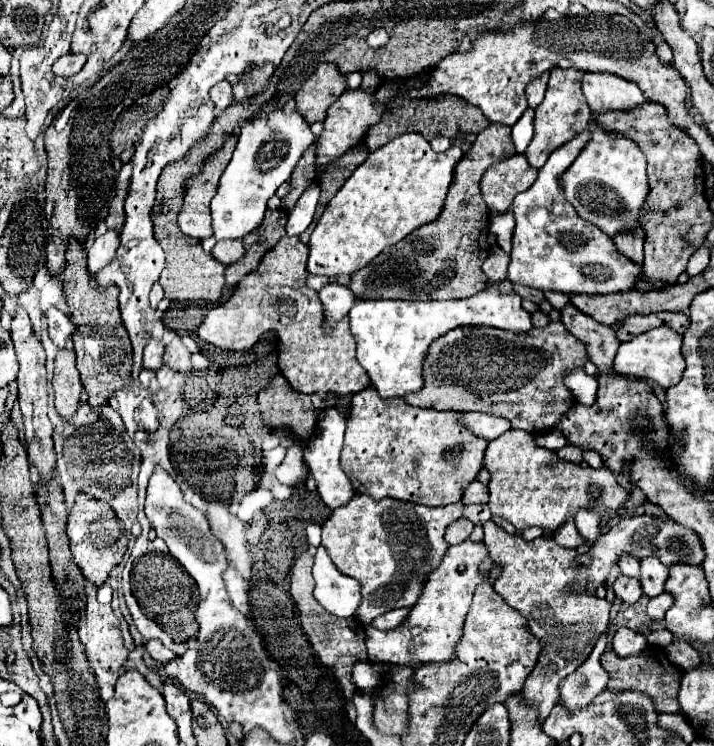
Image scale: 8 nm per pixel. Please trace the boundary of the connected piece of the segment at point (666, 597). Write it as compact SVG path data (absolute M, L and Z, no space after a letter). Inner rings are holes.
M662 592L660 596L656 596L656 598L652 598L652 600L648 602L646 614L648 614L650 618L654 618L656 622L660 622L672 604L674 604L674 598L672 598L668 592Z

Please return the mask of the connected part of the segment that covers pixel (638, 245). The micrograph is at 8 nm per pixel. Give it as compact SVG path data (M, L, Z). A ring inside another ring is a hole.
M622 232L622 234L614 236L614 242L624 256L634 260L636 264L642 264L642 260L644 260L644 252L642 252L644 236L642 236L642 232Z

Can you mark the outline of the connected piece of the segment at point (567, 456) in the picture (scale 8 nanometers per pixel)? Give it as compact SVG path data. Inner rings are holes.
M570 444L564 446L562 450L558 450L556 454L558 454L560 460L566 460L566 462L576 462L576 464L582 464L582 462L584 462L582 450L578 450L576 446L570 446Z

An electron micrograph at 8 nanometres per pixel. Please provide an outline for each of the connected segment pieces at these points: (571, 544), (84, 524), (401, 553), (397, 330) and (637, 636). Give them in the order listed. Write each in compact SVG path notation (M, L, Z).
M570 518L566 524L562 524L562 528L558 528L558 532L554 532L554 540L564 548L578 548L584 542L584 538L576 530L574 518Z
M80 492L74 500L74 508L70 510L66 534L70 538L70 550L74 554L74 560L80 566L84 578L96 586L102 586L108 580L112 568L118 566L122 556L126 554L128 540L124 532L124 522L114 514L114 510L106 502L100 502Z
M356 494L350 504L332 512L322 528L322 544L340 572L360 582L362 604L356 616L364 626L384 612L416 604L430 572L448 550L444 530L460 516L462 502L430 508L394 498L374 500L368 494Z
M330 282L320 290L324 304L326 328L350 312L350 328L356 338L356 360L368 372L372 386L382 398L404 398L422 390L422 364L430 344L448 330L460 326L492 326L514 332L528 332L532 328L530 314L522 308L518 294L494 294L494 286L486 286L476 296L466 300L356 300L348 286Z
M620 626L616 632L614 632L614 638L612 638L612 648L618 656L632 656L632 654L638 654L646 648L646 636L640 634L640 632L634 632L626 626Z

